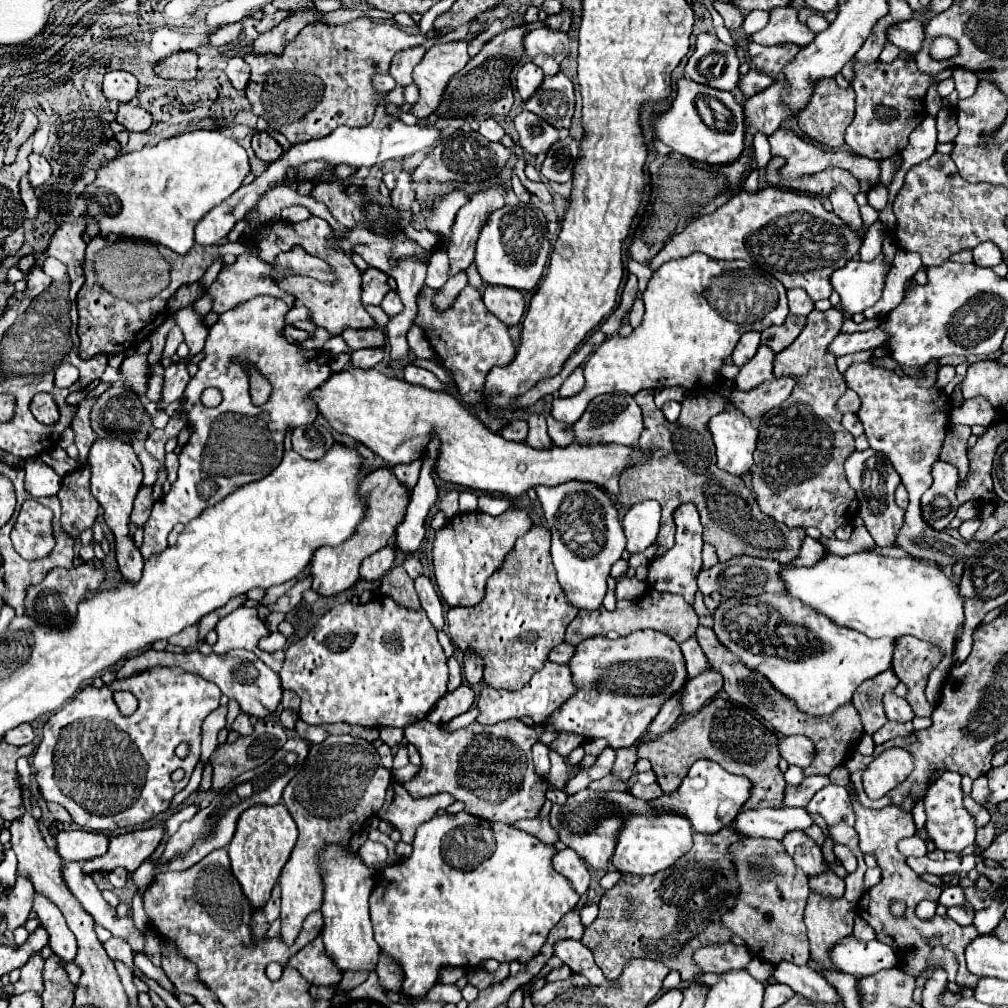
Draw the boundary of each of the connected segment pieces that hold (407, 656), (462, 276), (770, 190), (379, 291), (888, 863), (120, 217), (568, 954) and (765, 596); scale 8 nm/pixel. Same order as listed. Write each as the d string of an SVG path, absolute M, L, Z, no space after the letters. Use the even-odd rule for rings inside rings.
M376 597L366 605L354 605L354 603L342 603L336 605L334 609L330 609L316 625L314 629L300 641L296 641L294 645L290 645L286 649L286 659L284 659L284 667L280 671L280 679L282 679L282 687L288 691L298 693L298 697L302 699L300 705L300 719L306 721L308 725L322 725L322 723L350 723L350 725L362 725L362 727L406 727L410 723L416 723L420 719L426 719L426 715L432 711L432 707L438 703L438 699L442 699L446 695L446 683L448 683L448 665L446 665L446 655L442 645L438 643L436 637L436 629L432 629L432 623L428 621L426 613L420 611L412 611L406 607L400 607L398 603L394 603L390 597Z
M456 273L456 277L450 277L446 281L446 285L438 291L436 295L436 305L438 309L446 309L448 305L452 305L454 297L460 293L460 289L464 289L468 285L468 275L466 273Z
M766 187L754 195L742 191L714 213L692 221L682 233L672 235L648 267L658 271L666 261L702 251L712 259L744 259L762 269L772 269L774 277L786 289L804 289L812 301L828 299L832 293L830 275L844 267L862 243L858 233L852 233L846 225L842 229L842 225L844 223L826 211L814 195L778 187Z
M368 267L362 273L362 303L364 305L380 305L388 291L390 291L388 275L384 271Z
M856 801L856 805L854 805L854 813L856 813L854 829L860 835L862 853L874 853L878 857L878 865L882 867L882 881L876 887L868 889L864 893L864 897L858 901L858 913L870 923L870 927L874 927L876 939L882 941L882 943L888 943L890 947L898 951L897 967L913 977L919 976L927 969L928 955L932 953L932 949L936 945L942 945L944 949L952 951L956 961L958 961L956 983L966 985L966 987L976 987L978 977L968 973L966 963L964 963L964 949L968 945L968 939L974 939L978 935L974 925L958 927L958 923L954 923L950 917L934 915L930 921L922 921L914 915L914 907L918 905L918 901L938 901L942 889L928 882L920 881L920 877L906 865L906 857L900 855L898 849L896 849L896 841L900 837L910 837L910 835L916 833L914 819L910 819L910 813L906 813L906 811L902 811L900 807L894 807L894 805L888 805L884 809L874 811L874 809L862 807L860 801ZM866 895L868 895L868 907L866 907ZM894 901L902 901L906 905L906 911L904 911L902 917L896 917L896 915L890 913L890 905Z
M196 129L182 133L170 139L162 139L156 145L146 145L140 151L118 155L110 161L104 161L96 179L86 185L86 217L94 219L100 227L100 235L118 235L128 239L146 239L158 245L164 245L176 253L186 253L194 245L194 227L196 223L228 199L250 173L250 163L246 149L232 137L226 137L222 131Z
M562 939L554 945L554 955L560 957L574 973L580 973L590 979L592 985L604 985L604 987L616 987L618 981L612 981L604 977L604 973L596 967L592 953L576 939Z
M762 593L758 597L726 599L714 611L712 629L718 641L732 655L740 657L748 669L766 677L800 711L816 717L832 715L838 707L850 703L862 681L892 665L892 639L870 639L860 631L838 627L788 595ZM796 609L800 609L800 625L796 625Z

